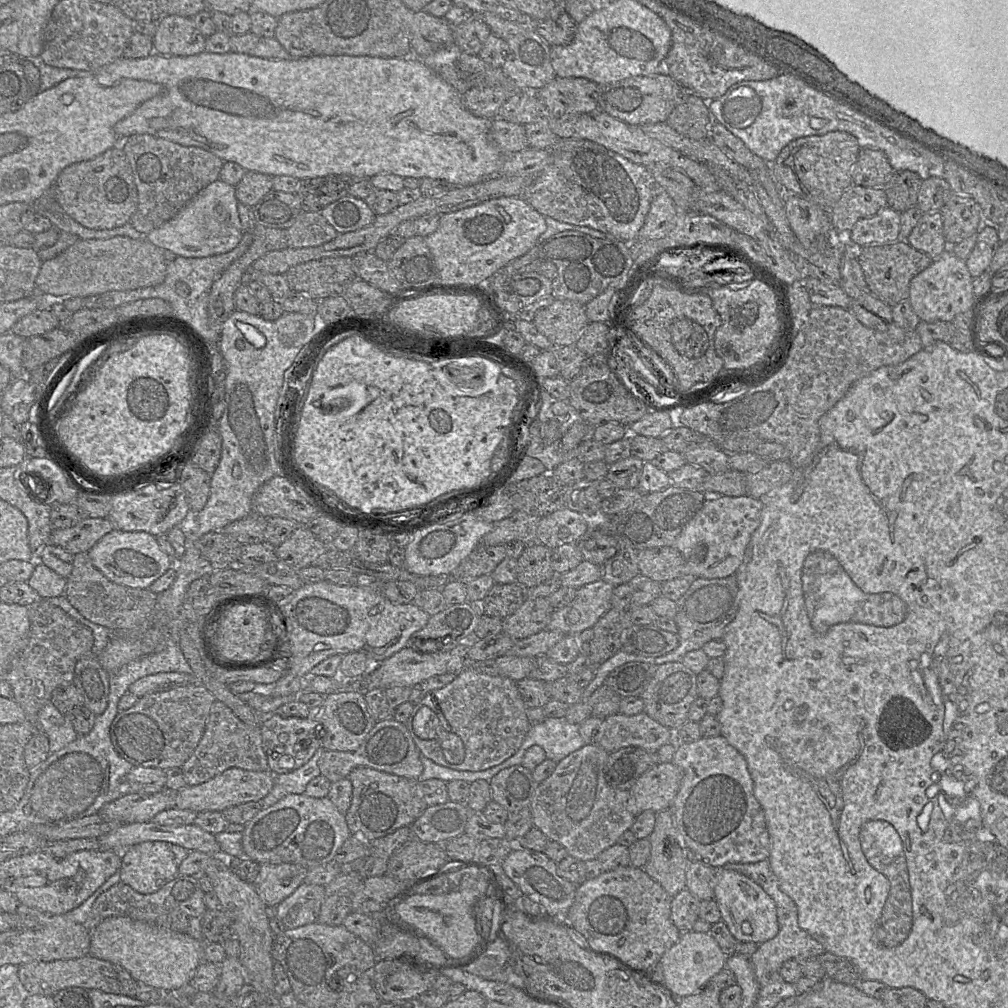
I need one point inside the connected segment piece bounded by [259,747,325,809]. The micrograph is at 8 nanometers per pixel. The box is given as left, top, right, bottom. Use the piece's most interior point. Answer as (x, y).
(295, 782)

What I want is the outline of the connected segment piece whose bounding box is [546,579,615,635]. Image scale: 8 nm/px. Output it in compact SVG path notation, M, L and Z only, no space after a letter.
M603 579L577 588L574 599L560 609L555 609L546 627L565 635L577 635L592 628L611 606L614 590L612 584Z

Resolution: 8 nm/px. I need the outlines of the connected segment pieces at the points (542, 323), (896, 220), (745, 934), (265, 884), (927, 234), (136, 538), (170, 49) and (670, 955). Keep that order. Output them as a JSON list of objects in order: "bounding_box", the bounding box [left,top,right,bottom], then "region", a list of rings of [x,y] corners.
[{"bounding_box":[532,298,589,347],"region":[[[556,298],[552,304],[538,310],[532,322],[550,340],[552,347],[574,345],[589,323],[585,305]]]},{"bounding_box":[846,207,901,248],"region":[[[885,207],[872,217],[856,222],[846,235],[855,248],[874,244],[888,244],[900,239],[901,213]]]},{"bounding_box":[713,869,778,944],"region":[[[717,869],[713,892],[721,920],[738,942],[761,944],[777,935],[778,919],[775,903],[752,879],[734,870]]]},{"bounding_box":[254,863,308,910],"region":[[[292,863],[260,864],[254,886],[266,907],[273,910],[303,882],[308,870]]]},{"bounding_box":[906,213,947,259],"region":[[[923,213],[906,241],[931,259],[939,257],[947,250],[941,213]]]},{"bounding_box":[88,530,174,589],"region":[[[112,530],[88,551],[88,555],[93,565],[110,581],[140,589],[149,589],[174,564],[160,548],[156,537],[145,531]]]},{"bounding_box":[153,15,206,56],"region":[[[164,15],[157,22],[153,49],[162,56],[193,56],[206,51],[206,37],[189,17]]]},{"bounding_box":[659,932,727,997],"region":[[[682,932],[679,940],[661,957],[663,981],[659,981],[675,997],[692,995],[703,989],[709,980],[726,967],[727,956],[708,932]]]}]

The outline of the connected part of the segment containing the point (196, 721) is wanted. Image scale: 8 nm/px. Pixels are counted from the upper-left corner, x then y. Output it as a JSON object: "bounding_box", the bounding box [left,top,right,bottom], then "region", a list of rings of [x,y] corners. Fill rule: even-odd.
{"bounding_box":[110,684,215,771],"region":[[[201,684],[147,694],[131,708],[117,713],[110,727],[114,749],[135,767],[165,771],[181,767],[198,746],[215,701],[215,696]]]}

